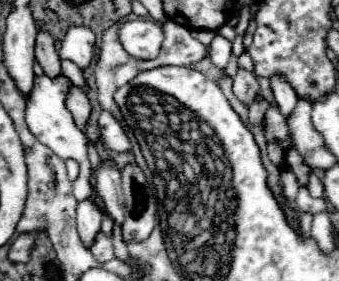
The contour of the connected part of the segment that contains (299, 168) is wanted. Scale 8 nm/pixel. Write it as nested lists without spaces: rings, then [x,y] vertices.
[[[291,140],[291,146],[285,150],[285,162],[287,162],[287,168],[295,174],[299,186],[307,186],[309,184],[309,174],[311,174],[311,168],[303,162],[303,158],[299,156],[299,152],[295,150],[293,146],[293,140]]]

